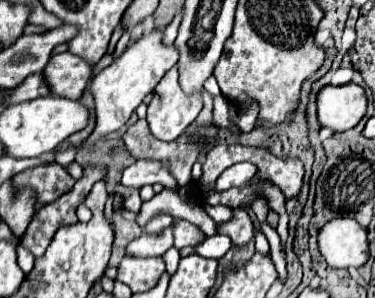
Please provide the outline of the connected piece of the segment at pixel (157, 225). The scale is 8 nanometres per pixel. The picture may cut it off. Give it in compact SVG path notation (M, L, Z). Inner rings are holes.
M162 215L162 217L154 219L154 221L150 221L144 231L150 233L150 235L158 235L158 233L162 233L168 225L170 225L170 215Z

